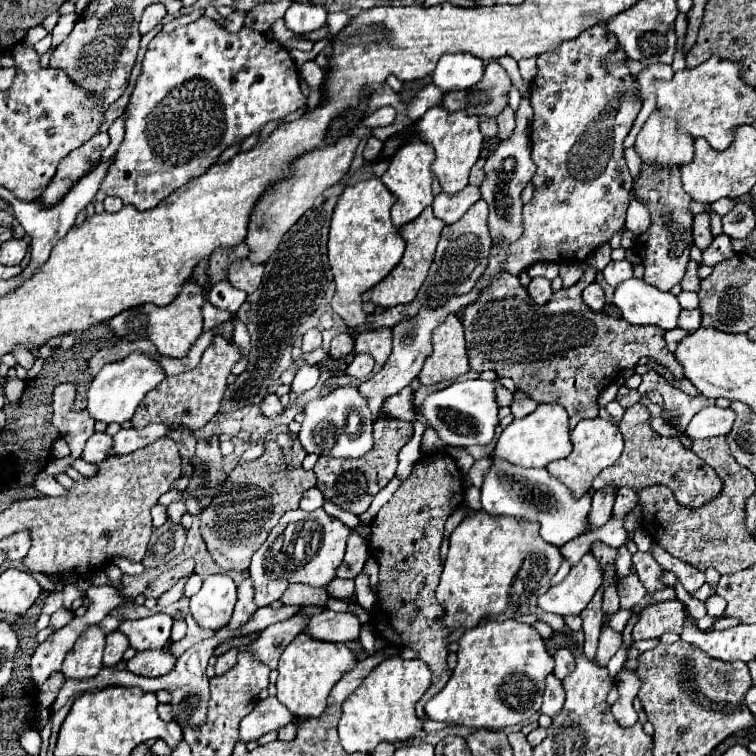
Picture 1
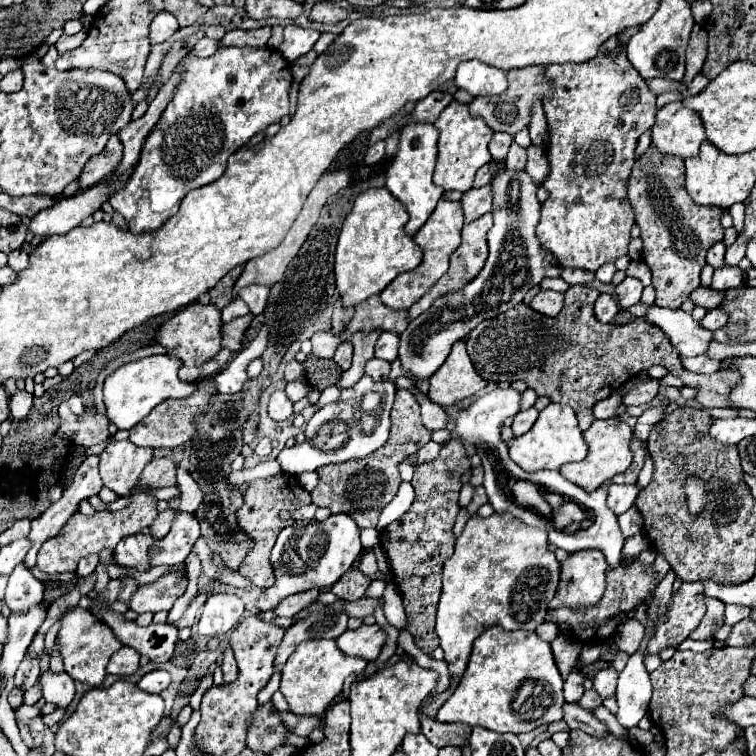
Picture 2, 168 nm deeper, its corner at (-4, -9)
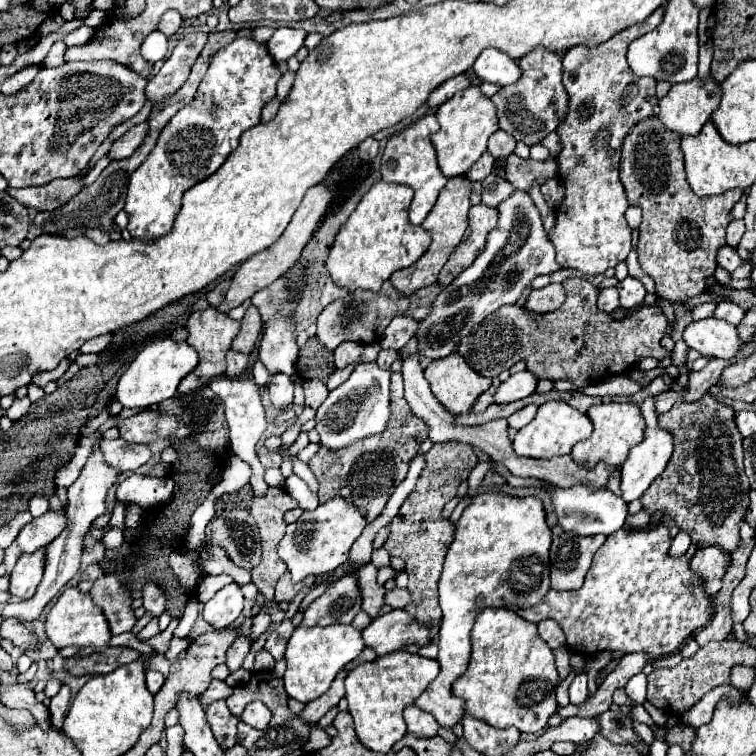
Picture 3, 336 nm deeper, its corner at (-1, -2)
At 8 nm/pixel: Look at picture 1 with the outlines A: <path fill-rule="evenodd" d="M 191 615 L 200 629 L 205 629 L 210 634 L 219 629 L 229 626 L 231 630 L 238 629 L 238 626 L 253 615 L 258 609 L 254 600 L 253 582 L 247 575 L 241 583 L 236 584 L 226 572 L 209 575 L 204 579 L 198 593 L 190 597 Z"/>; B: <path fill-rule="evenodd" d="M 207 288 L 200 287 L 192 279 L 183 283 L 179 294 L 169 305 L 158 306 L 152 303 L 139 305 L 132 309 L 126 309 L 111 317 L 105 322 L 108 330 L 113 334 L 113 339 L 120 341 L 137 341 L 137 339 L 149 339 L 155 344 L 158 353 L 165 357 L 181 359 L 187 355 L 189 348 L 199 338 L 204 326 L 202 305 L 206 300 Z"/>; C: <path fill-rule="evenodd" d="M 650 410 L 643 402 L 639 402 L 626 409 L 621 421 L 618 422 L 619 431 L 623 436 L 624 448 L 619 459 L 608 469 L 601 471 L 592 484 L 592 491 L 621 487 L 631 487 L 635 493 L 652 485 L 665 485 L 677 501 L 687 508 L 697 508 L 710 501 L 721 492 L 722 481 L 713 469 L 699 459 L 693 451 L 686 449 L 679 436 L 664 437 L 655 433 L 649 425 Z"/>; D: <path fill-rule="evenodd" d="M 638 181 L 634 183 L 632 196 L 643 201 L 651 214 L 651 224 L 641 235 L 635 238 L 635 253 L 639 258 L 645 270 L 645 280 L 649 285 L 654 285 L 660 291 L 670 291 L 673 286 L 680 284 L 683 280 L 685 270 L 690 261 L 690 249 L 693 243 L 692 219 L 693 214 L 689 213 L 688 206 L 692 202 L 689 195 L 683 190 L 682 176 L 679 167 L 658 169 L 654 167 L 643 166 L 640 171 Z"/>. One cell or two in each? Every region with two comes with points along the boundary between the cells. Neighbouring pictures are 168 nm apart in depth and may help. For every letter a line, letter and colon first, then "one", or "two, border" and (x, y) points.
A: two, border (237, 584), (236, 600), (228, 625)
B: one
C: one
D: one

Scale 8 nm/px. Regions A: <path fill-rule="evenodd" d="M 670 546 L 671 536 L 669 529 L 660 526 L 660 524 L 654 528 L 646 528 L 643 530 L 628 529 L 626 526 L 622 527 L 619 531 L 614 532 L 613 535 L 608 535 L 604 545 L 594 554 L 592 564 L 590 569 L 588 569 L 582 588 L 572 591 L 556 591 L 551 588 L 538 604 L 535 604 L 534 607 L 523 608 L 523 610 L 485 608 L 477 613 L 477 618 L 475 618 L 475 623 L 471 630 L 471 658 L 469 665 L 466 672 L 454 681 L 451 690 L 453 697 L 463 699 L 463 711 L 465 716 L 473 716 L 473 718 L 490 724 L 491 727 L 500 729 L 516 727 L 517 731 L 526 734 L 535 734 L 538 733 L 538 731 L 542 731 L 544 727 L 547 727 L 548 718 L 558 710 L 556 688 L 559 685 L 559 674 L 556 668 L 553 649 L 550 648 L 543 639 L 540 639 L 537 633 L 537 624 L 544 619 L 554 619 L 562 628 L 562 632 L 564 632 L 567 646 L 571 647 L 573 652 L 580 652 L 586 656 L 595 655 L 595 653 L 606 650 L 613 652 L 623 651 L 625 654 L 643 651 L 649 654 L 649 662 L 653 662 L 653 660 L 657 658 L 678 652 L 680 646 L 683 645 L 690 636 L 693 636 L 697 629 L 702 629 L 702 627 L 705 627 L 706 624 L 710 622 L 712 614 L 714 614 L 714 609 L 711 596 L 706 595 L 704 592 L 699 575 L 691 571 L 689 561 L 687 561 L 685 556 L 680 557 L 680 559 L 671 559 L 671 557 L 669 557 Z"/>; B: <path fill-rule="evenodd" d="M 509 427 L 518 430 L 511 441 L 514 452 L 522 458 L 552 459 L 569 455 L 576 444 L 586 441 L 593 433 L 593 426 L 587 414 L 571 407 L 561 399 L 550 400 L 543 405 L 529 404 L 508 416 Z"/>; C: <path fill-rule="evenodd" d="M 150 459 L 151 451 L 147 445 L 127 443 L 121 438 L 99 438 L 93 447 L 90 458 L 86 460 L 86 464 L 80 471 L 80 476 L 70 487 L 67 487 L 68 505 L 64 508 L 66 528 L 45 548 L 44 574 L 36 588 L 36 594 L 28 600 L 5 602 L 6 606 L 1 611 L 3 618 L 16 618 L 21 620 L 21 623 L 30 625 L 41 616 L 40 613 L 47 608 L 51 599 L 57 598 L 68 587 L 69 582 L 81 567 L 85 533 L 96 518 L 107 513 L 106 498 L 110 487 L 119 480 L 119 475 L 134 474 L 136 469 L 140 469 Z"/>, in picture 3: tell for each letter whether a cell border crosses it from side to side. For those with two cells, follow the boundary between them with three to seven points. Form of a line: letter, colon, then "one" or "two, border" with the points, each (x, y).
A: two, border (517, 610), (516, 612), (519, 615), (536, 624)
B: two, border (538, 406), (533, 417), (518, 430)
C: two, border (98, 441), (102, 459), (119, 474)

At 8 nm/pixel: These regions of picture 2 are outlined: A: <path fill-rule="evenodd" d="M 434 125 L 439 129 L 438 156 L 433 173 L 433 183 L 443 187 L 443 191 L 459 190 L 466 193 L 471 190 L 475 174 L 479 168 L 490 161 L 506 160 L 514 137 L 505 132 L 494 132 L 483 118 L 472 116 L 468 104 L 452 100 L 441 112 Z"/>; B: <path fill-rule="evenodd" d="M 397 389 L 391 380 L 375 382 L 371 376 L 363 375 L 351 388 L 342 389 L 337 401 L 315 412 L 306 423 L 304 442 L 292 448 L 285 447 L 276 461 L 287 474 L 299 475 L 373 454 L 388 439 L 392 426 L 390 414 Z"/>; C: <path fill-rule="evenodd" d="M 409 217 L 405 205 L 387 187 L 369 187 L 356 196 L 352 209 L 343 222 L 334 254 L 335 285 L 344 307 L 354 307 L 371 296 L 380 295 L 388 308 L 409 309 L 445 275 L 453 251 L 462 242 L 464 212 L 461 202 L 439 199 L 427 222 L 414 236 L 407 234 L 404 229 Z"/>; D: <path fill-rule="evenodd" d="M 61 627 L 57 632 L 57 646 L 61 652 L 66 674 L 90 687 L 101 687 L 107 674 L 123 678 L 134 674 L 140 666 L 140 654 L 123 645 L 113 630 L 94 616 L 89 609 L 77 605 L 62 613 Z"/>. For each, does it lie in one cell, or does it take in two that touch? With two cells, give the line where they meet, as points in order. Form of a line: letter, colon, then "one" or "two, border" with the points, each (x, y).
A: two, border (494, 132), (487, 145), (492, 160)
B: one
C: two, border (413, 236), (414, 241), (423, 252), (422, 259), (413, 269), (397, 275), (380, 294)
D: two, border (124, 645), (110, 656), (106, 669), (108, 673)

